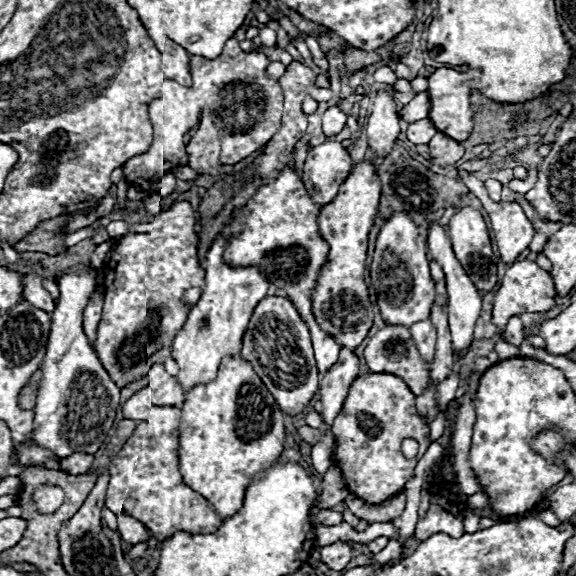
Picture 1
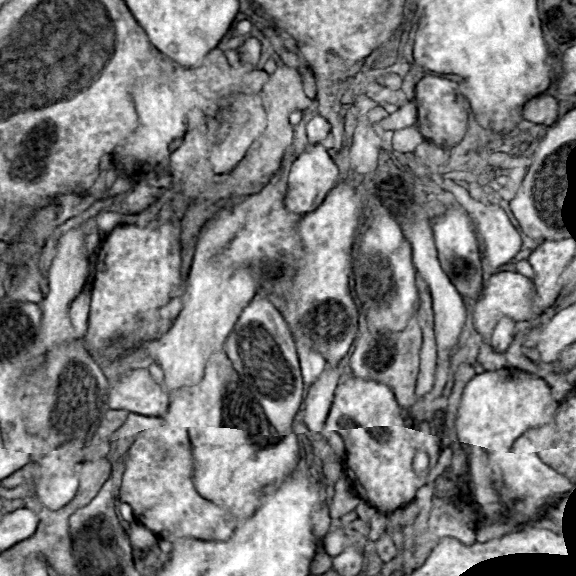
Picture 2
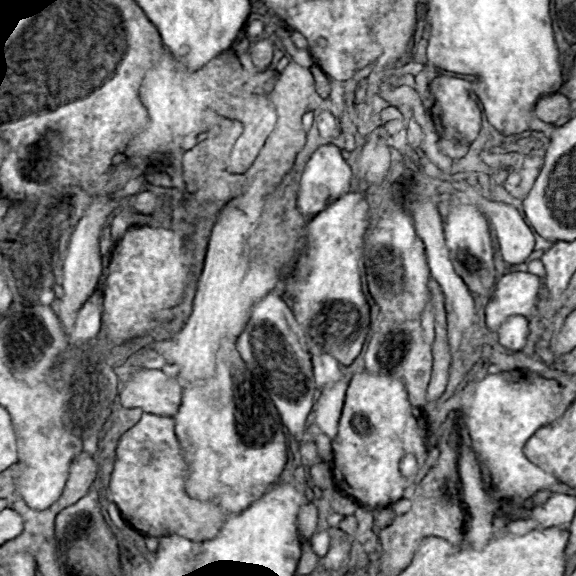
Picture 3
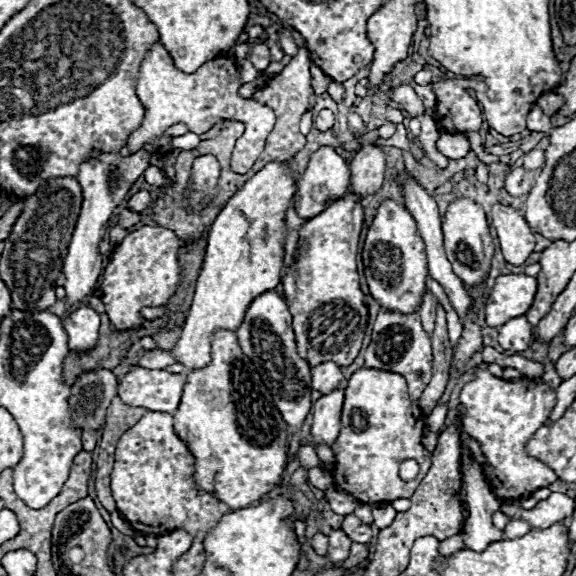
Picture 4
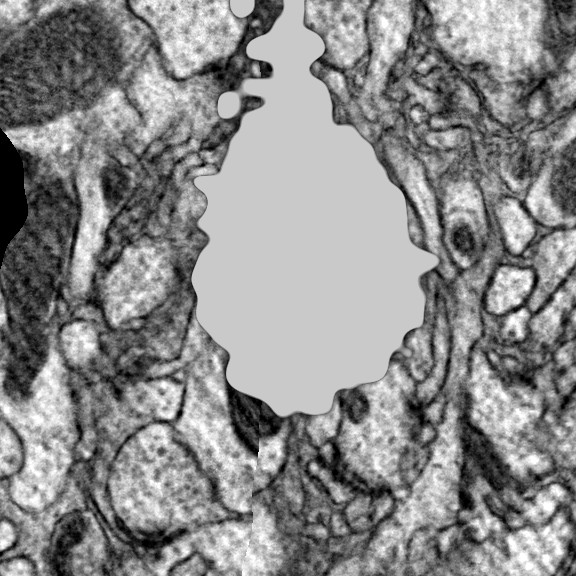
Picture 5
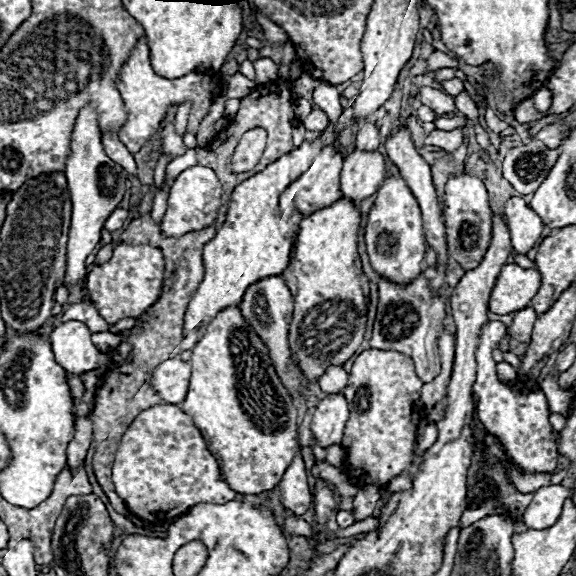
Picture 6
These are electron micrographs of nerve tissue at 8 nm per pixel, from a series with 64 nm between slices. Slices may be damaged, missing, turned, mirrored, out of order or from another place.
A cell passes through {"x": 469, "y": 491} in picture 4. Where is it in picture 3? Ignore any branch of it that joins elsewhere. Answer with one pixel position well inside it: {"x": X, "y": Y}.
{"x": 480, "y": 532}

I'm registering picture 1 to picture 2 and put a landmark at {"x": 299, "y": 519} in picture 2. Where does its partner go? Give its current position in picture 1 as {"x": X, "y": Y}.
{"x": 288, "y": 510}

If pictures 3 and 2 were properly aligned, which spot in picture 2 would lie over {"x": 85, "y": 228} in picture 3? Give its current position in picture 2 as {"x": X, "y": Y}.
{"x": 72, "y": 228}

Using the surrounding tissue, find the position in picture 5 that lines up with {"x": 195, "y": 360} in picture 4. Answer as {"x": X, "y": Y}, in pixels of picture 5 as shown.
{"x": 195, "y": 370}

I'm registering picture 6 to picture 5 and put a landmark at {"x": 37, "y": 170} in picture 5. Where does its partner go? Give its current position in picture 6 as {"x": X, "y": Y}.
{"x": 31, "y": 169}

